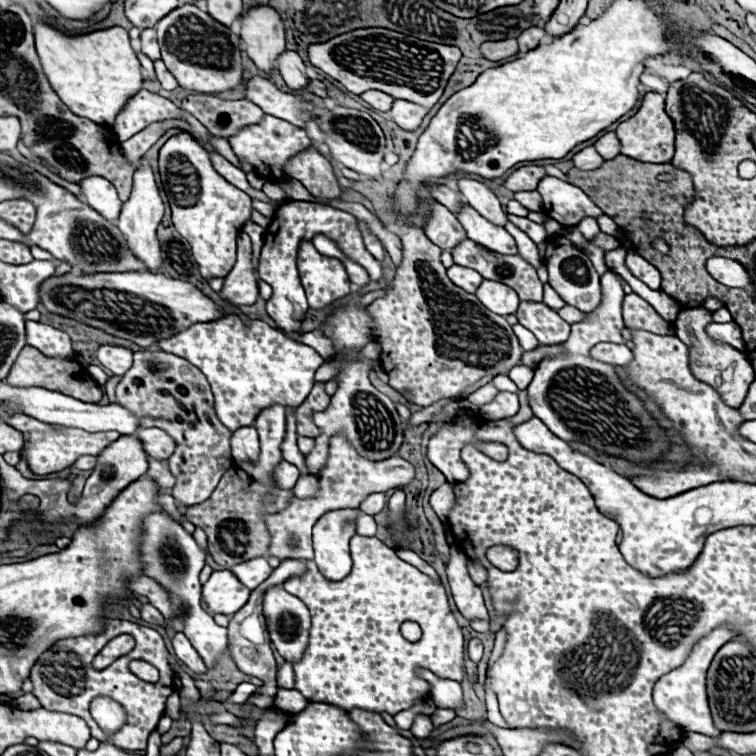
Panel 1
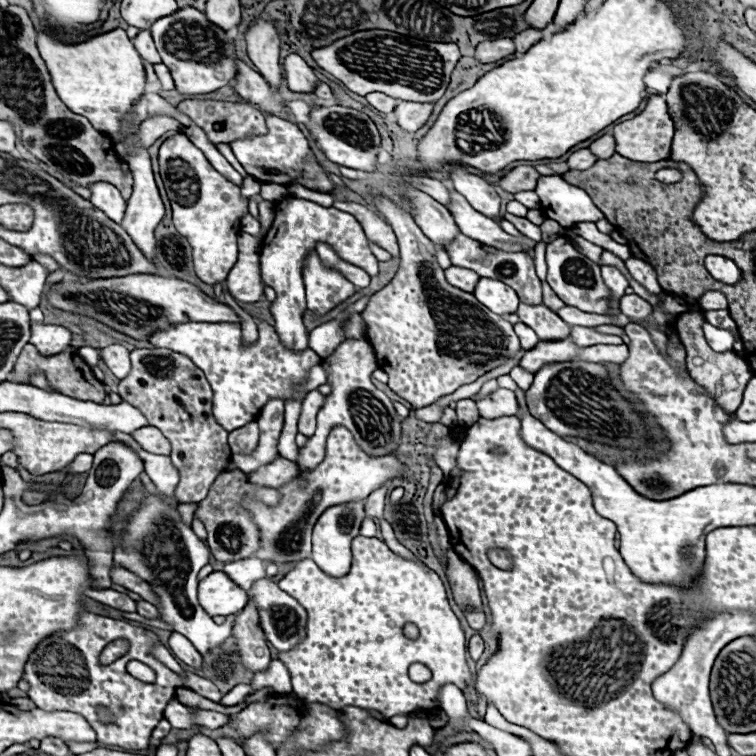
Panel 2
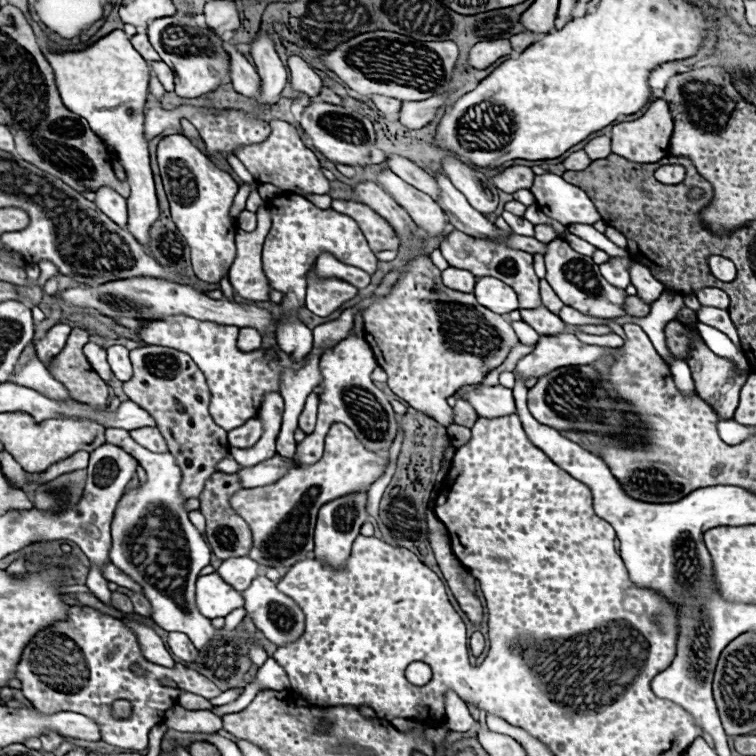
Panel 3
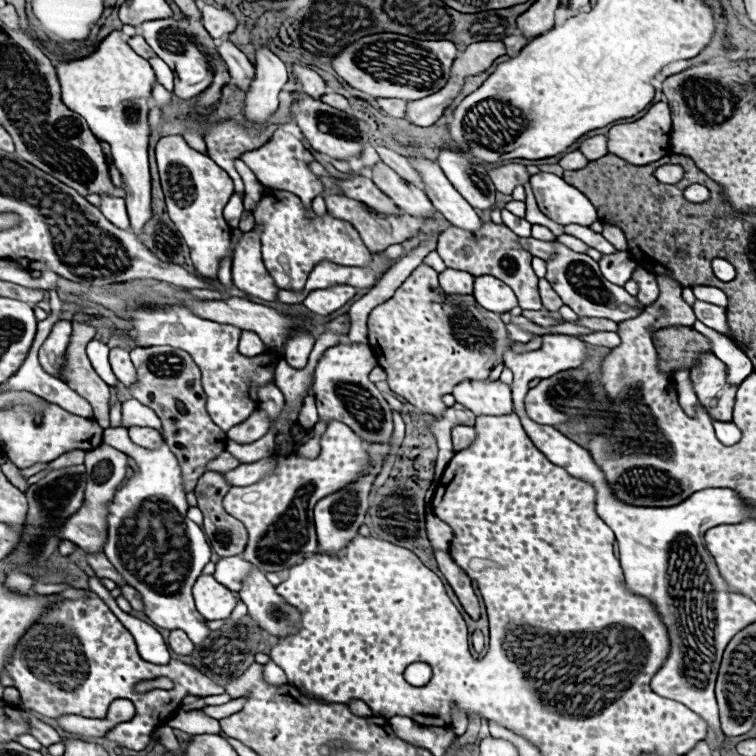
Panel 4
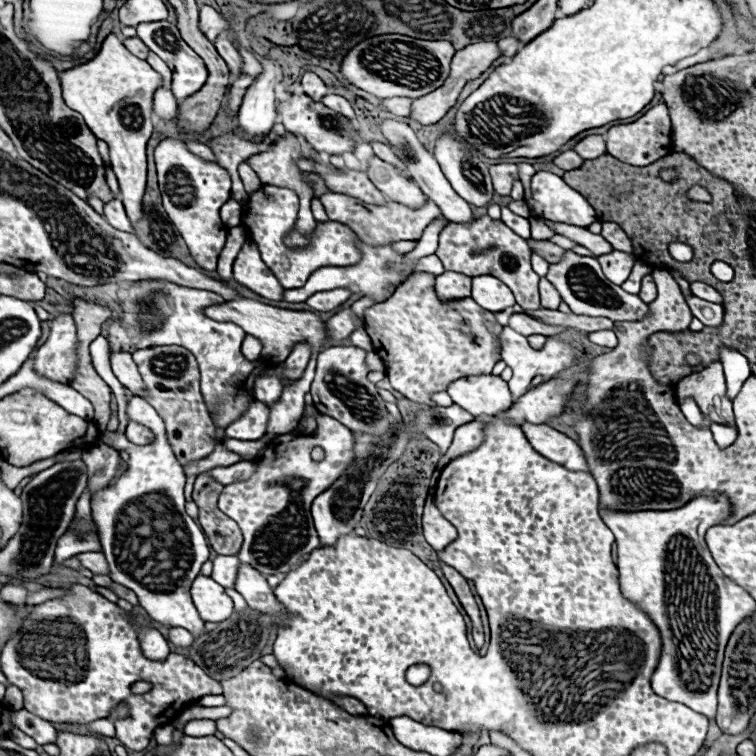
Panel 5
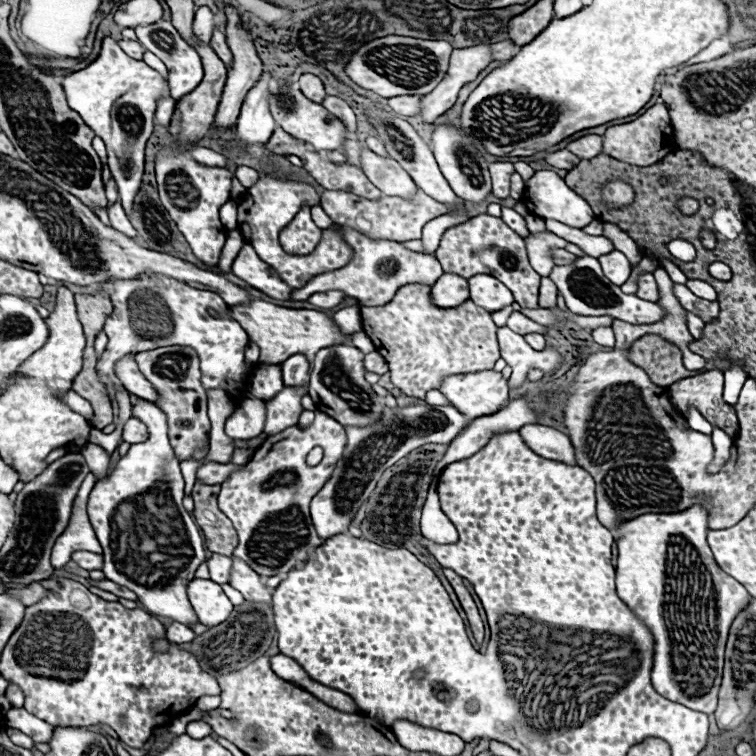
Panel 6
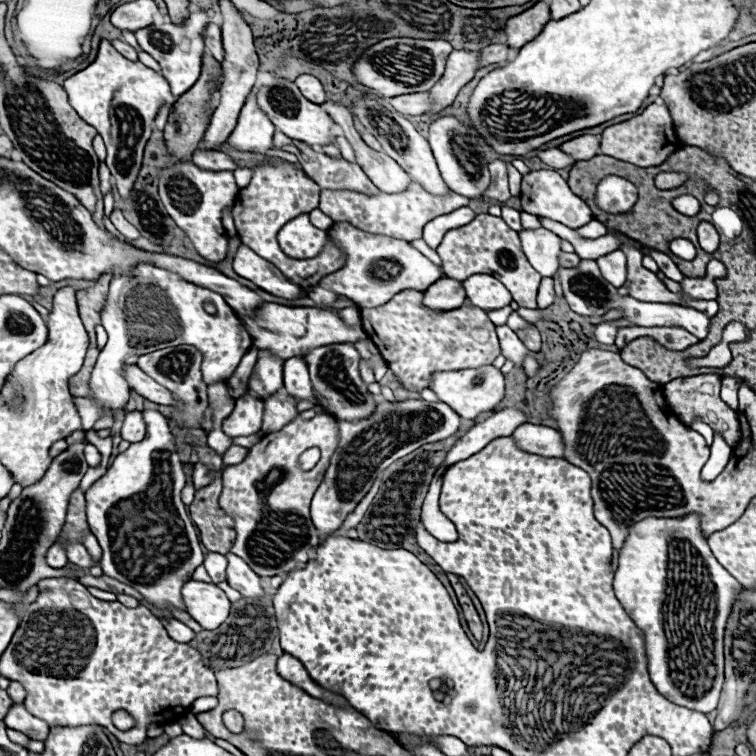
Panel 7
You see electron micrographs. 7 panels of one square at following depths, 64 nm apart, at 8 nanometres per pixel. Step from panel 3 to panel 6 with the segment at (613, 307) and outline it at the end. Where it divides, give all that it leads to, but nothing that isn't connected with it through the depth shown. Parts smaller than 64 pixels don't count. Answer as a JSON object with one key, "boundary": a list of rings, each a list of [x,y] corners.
{"boundary":[[[590,256],[576,258],[576,262],[570,266],[556,266],[550,274],[550,280],[554,280],[558,290],[566,298],[568,310],[580,316],[606,316],[608,314],[608,316],[614,316],[616,320],[624,320],[630,324],[652,324],[652,322],[660,322],[666,316],[666,310],[660,308],[660,304],[640,300],[634,294],[624,294],[618,286],[610,284],[610,280],[602,274],[600,262]]]}

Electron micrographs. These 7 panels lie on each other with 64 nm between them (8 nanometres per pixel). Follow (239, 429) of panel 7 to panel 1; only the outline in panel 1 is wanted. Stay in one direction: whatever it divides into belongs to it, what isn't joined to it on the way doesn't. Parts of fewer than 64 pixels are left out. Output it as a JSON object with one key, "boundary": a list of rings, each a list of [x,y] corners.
{"boundary":[[[240,428],[232,434],[232,456],[236,462],[256,462],[260,454],[256,428]]]}

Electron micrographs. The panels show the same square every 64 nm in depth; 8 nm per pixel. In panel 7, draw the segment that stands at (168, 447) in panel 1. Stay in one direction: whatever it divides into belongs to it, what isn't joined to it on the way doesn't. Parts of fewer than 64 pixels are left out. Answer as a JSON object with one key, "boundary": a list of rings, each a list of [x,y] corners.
{"boundary":[[[140,410],[126,412],[124,426],[122,426],[122,432],[120,432],[122,440],[128,440],[128,442],[140,442],[140,440],[144,440],[144,434],[146,434],[146,424],[144,424],[142,412],[140,412]]]}

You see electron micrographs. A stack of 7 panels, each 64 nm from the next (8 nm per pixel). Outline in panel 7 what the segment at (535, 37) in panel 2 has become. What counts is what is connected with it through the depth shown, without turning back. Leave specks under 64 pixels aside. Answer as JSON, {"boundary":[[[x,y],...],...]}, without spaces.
{"boundary":[[[490,44],[486,48],[480,50],[480,68],[488,66],[488,64],[498,64],[502,60],[506,60],[508,56],[508,46],[506,44]]]}

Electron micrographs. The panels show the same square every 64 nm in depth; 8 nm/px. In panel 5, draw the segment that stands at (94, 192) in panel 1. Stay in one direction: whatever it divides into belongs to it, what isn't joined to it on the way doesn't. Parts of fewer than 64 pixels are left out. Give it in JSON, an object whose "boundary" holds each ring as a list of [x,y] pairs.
{"boundary":[[[110,200],[104,204],[104,214],[106,214],[106,220],[114,226],[114,228],[120,228],[122,232],[134,232],[134,228],[130,226],[130,220],[124,212],[124,206],[120,200]]]}

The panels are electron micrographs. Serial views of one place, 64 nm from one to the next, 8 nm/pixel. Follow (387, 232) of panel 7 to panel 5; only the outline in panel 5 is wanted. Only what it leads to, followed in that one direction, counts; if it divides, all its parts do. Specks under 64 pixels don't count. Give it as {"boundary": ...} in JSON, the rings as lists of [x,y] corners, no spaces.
{"boundary":[[[326,192],[320,196],[320,202],[326,208],[326,214],[330,220],[346,224],[356,232],[356,236],[368,244],[392,244],[398,240],[418,240],[422,236],[422,230],[438,216],[442,216],[440,208],[426,198],[426,204],[420,208],[408,208],[404,204],[396,204],[394,200],[388,200],[388,204],[376,206],[376,204],[364,204],[362,200],[356,200],[346,194],[338,192]]]}

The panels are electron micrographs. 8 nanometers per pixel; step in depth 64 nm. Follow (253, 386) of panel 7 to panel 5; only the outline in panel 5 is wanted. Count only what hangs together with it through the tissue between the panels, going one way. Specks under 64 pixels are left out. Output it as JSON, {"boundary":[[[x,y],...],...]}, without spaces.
{"boundary":[[[268,368],[268,376],[260,376],[260,380],[256,380],[254,384],[254,398],[270,406],[280,398],[282,388],[284,386],[276,368]]]}

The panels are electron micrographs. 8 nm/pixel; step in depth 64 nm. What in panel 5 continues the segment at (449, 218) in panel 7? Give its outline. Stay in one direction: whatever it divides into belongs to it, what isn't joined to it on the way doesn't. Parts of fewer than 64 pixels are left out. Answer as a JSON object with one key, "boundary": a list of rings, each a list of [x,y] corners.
{"boundary":[[[436,218],[432,224],[428,224],[422,238],[418,240],[418,246],[406,256],[406,260],[410,260],[410,264],[414,264],[418,258],[434,254],[438,248],[438,234],[442,232],[442,228],[446,224],[448,224],[448,220],[444,220],[444,218]]]}

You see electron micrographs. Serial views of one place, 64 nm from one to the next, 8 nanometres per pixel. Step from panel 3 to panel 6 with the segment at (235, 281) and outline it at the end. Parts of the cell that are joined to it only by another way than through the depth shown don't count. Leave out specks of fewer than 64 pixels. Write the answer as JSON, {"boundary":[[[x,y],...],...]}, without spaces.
{"boundary":[[[244,244],[242,250],[238,252],[234,264],[232,264],[232,272],[246,280],[248,284],[252,284],[254,288],[258,288],[260,292],[276,298],[276,300],[290,300],[294,288],[284,284],[284,280],[280,280],[278,272],[272,270],[268,264],[264,264],[258,254],[254,252],[254,248],[250,244]]]}

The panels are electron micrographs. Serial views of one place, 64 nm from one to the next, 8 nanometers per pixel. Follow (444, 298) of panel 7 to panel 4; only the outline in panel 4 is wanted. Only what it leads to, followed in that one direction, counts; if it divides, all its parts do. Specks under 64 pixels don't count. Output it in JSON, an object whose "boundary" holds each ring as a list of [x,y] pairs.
{"boundary":[[[446,268],[438,278],[444,294],[472,294],[474,278],[468,272]]]}

